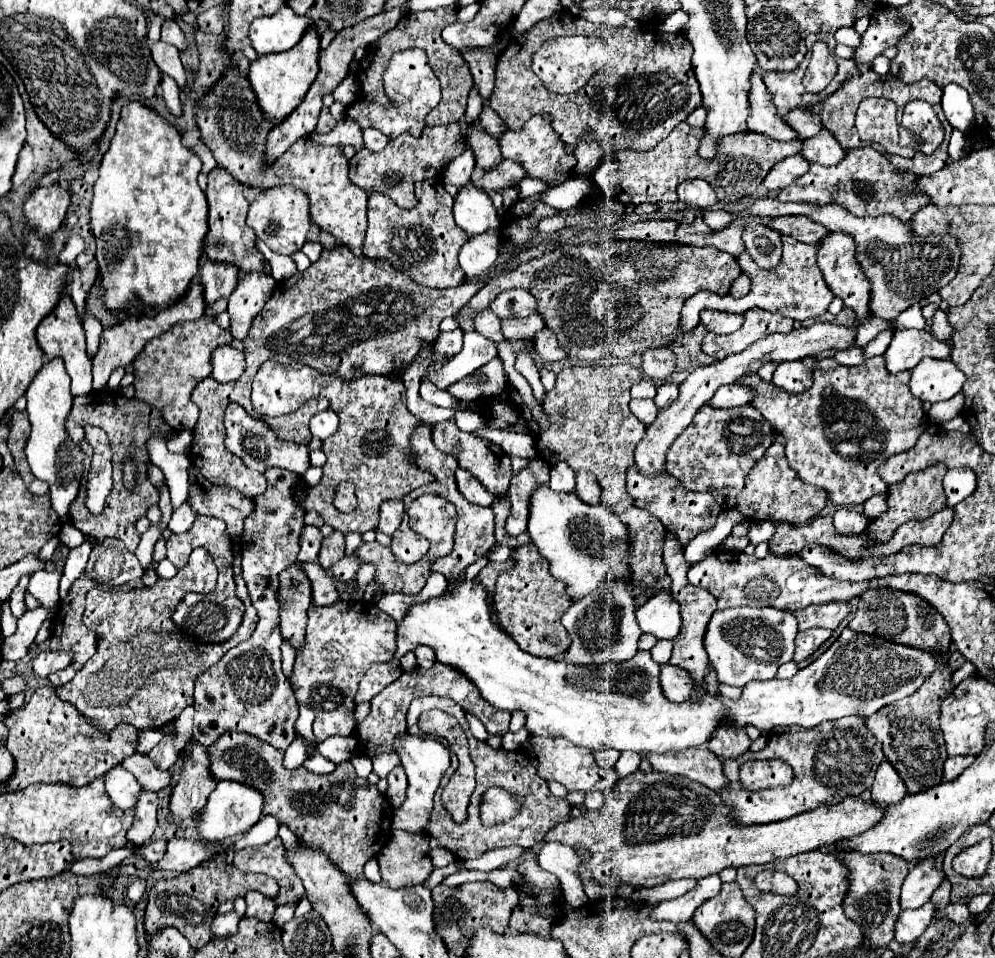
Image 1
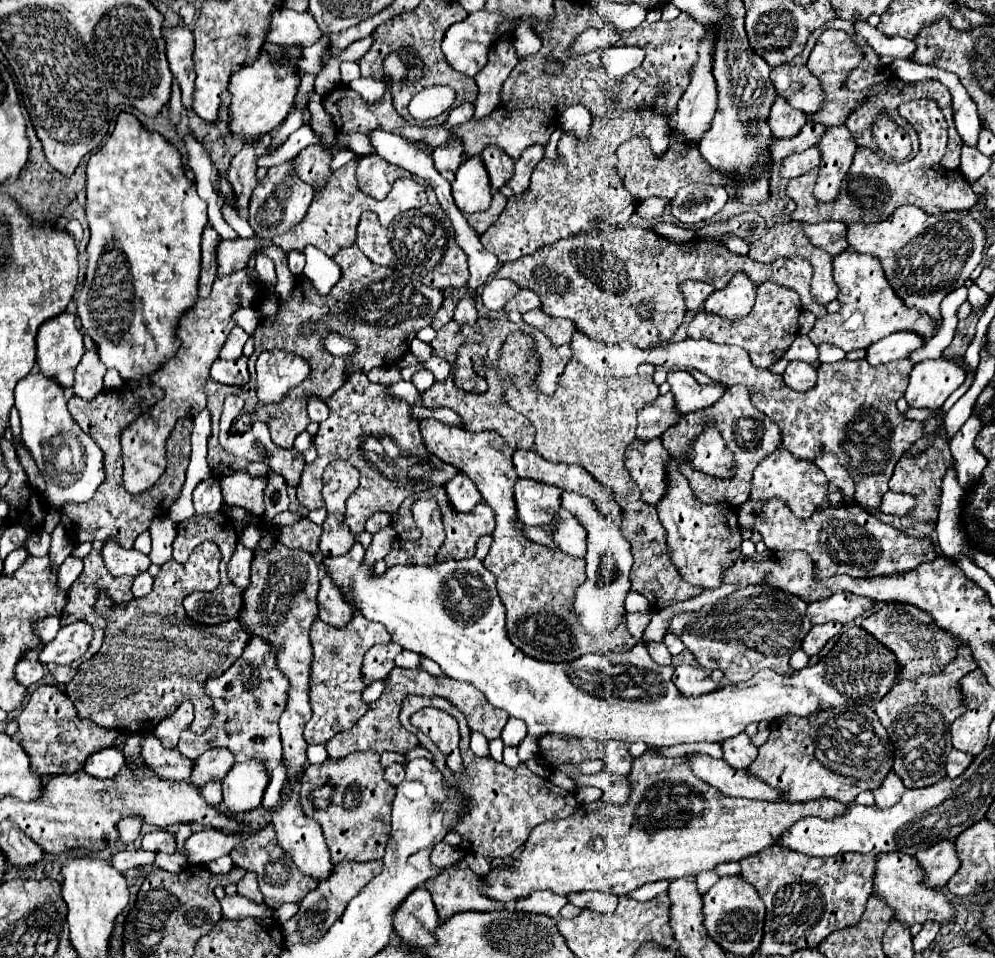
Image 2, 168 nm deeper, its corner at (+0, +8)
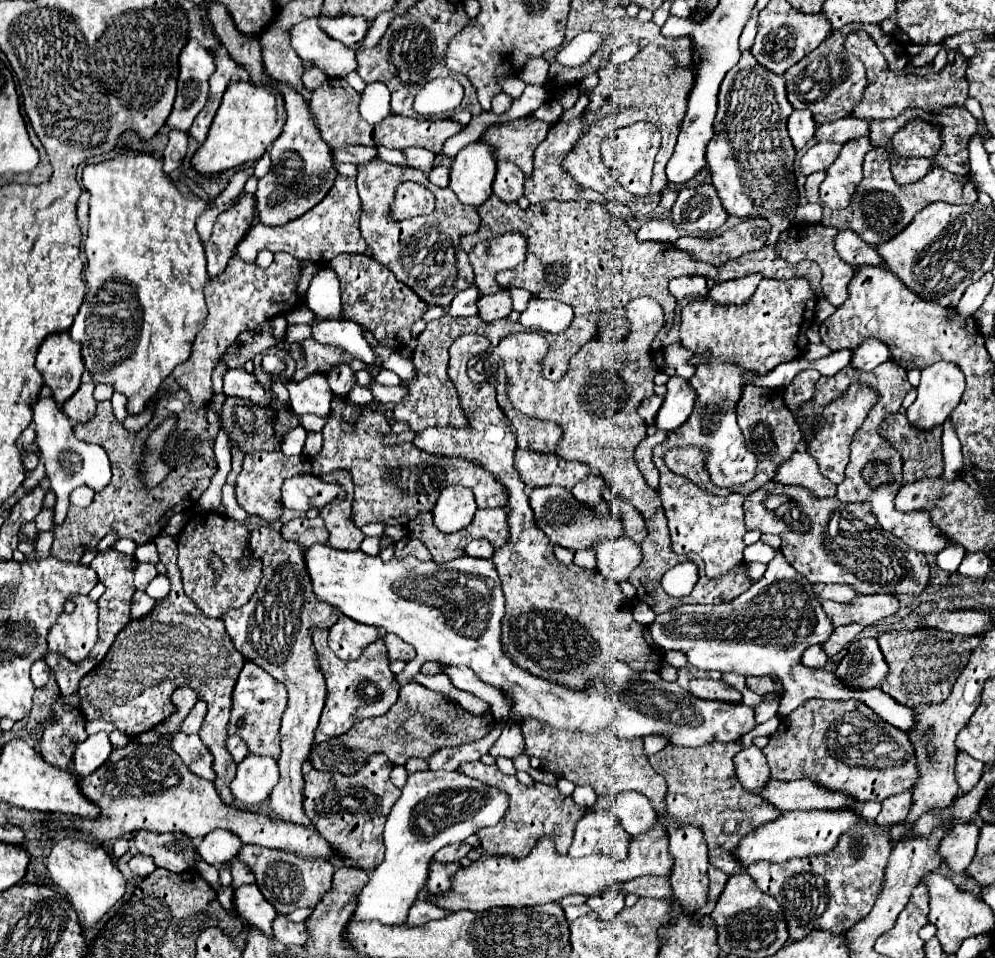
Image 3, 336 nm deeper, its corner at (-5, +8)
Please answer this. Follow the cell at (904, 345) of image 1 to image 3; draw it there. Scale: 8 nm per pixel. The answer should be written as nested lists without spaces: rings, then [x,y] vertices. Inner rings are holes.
[[[875,338],[863,340],[863,344],[859,344],[859,348],[853,348],[851,352],[851,366],[863,372],[871,372],[873,368],[889,360],[889,348]]]

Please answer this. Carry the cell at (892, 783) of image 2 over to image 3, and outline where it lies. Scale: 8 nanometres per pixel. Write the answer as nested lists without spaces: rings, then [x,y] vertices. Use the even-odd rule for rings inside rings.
[[[903,792],[897,796],[891,796],[887,800],[883,800],[883,810],[877,816],[877,824],[879,826],[895,826],[895,824],[903,824],[907,818],[907,812],[911,808],[911,792]]]

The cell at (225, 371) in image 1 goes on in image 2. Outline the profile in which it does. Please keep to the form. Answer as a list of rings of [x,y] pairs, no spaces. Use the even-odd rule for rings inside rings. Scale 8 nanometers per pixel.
[[[240,356],[236,360],[214,360],[212,370],[210,370],[210,378],[220,382],[220,384],[246,384],[250,380],[248,374],[248,358]]]

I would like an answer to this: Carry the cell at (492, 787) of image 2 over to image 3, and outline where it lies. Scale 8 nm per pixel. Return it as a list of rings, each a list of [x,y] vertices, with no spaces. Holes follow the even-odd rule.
[[[481,762],[461,764],[459,772],[467,774],[471,778],[477,778],[485,784],[493,784],[509,794],[507,816],[495,828],[483,828],[477,832],[483,854],[523,858],[531,852],[531,848],[543,836],[551,836],[555,842],[555,850],[559,854],[567,854],[571,840],[573,840],[573,828],[575,828],[577,820],[583,816],[583,808],[577,806],[571,796],[563,796],[561,792],[557,792],[555,786],[547,786],[547,784],[539,784],[539,782],[535,786],[527,788],[527,786],[519,784],[515,776],[505,776],[497,766],[485,766]]]

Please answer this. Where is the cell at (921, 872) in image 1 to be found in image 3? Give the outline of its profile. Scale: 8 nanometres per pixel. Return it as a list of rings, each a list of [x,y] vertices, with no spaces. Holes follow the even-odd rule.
[[[973,822],[955,824],[947,832],[947,836],[939,846],[939,852],[943,856],[943,862],[951,868],[951,872],[959,874],[967,870],[977,850],[977,838],[979,838],[979,826]]]

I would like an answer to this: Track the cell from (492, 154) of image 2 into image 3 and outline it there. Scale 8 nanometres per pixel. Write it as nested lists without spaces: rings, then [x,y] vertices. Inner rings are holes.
[[[497,162],[493,192],[507,204],[517,202],[523,196],[523,172],[511,162]]]

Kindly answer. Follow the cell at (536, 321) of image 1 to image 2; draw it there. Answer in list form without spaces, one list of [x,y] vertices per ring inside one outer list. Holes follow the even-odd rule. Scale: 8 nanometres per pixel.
[[[522,288],[520,294],[516,294],[516,296],[506,304],[504,312],[520,312],[520,314],[524,314],[524,312],[530,312],[530,310],[536,310],[536,308],[540,308],[540,298],[538,298],[538,294],[532,292],[532,290],[528,290],[528,288]]]

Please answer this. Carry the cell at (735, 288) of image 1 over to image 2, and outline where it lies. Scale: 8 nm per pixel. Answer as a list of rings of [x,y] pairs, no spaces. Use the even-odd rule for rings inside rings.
[[[736,272],[726,288],[714,290],[704,302],[704,310],[726,320],[740,320],[750,314],[756,298],[756,288],[744,272]]]

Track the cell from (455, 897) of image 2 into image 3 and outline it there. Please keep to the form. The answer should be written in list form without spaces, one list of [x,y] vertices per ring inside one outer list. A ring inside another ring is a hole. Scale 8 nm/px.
[[[431,860],[429,878],[427,878],[427,890],[433,892],[433,894],[447,892],[451,888],[451,878],[455,876],[457,870],[459,870],[459,862],[441,864],[437,860]]]

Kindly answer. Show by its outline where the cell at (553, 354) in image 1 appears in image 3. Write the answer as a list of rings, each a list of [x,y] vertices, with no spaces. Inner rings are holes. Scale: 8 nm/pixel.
[[[531,298],[525,312],[521,312],[519,322],[529,330],[543,330],[543,332],[559,332],[567,328],[573,320],[573,310],[555,300],[539,300]]]

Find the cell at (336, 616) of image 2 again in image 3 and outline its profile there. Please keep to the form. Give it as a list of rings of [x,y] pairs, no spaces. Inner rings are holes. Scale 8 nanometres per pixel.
[[[339,616],[337,624],[329,630],[329,648],[341,660],[355,660],[355,656],[359,656],[367,644],[373,644],[375,638],[381,638],[375,626],[365,626],[347,616]]]

